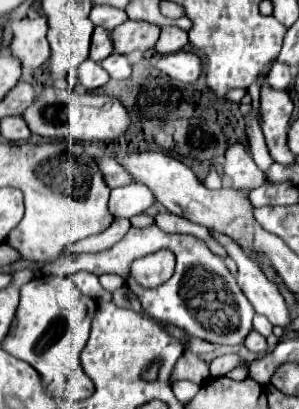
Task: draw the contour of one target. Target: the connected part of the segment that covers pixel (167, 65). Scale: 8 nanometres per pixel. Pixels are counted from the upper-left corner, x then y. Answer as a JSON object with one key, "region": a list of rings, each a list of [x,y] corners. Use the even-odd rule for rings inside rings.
{"region":[[[178,51],[156,61],[156,69],[164,71],[166,75],[182,83],[194,83],[202,75],[202,61],[198,55],[190,51]]]}

